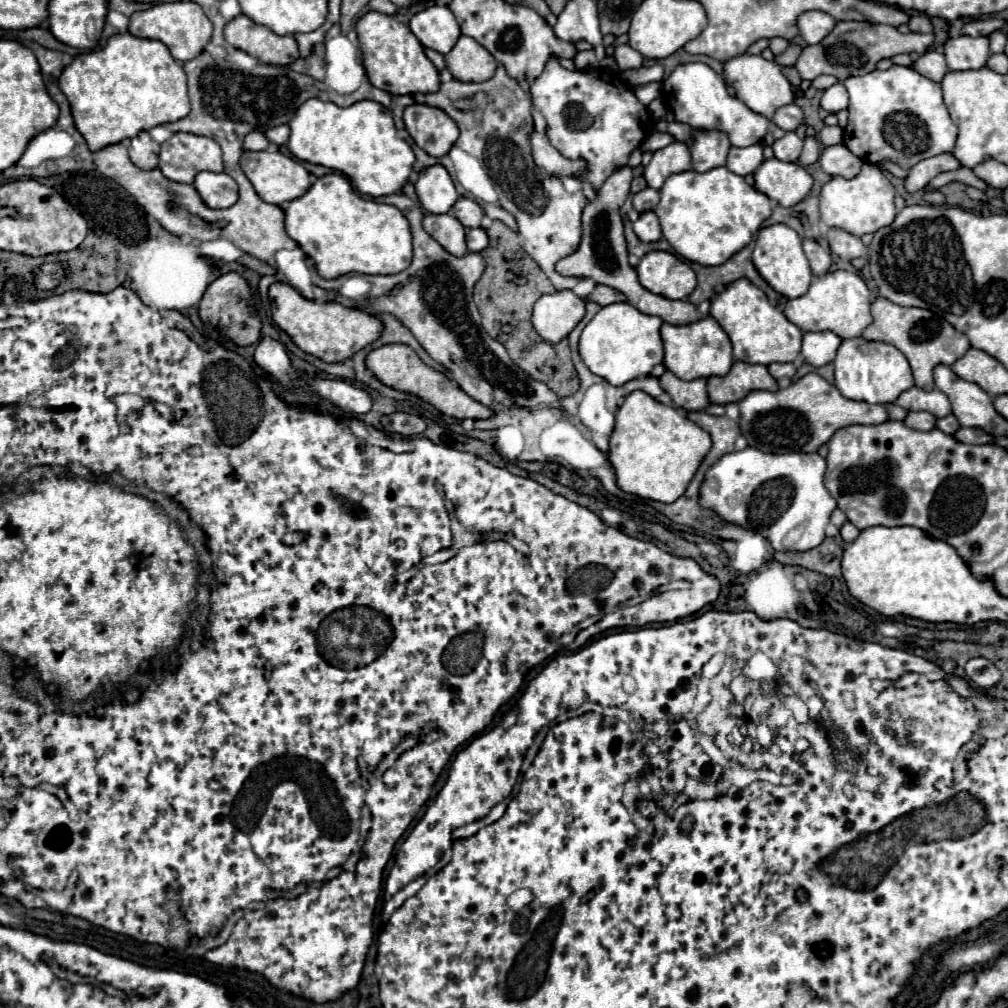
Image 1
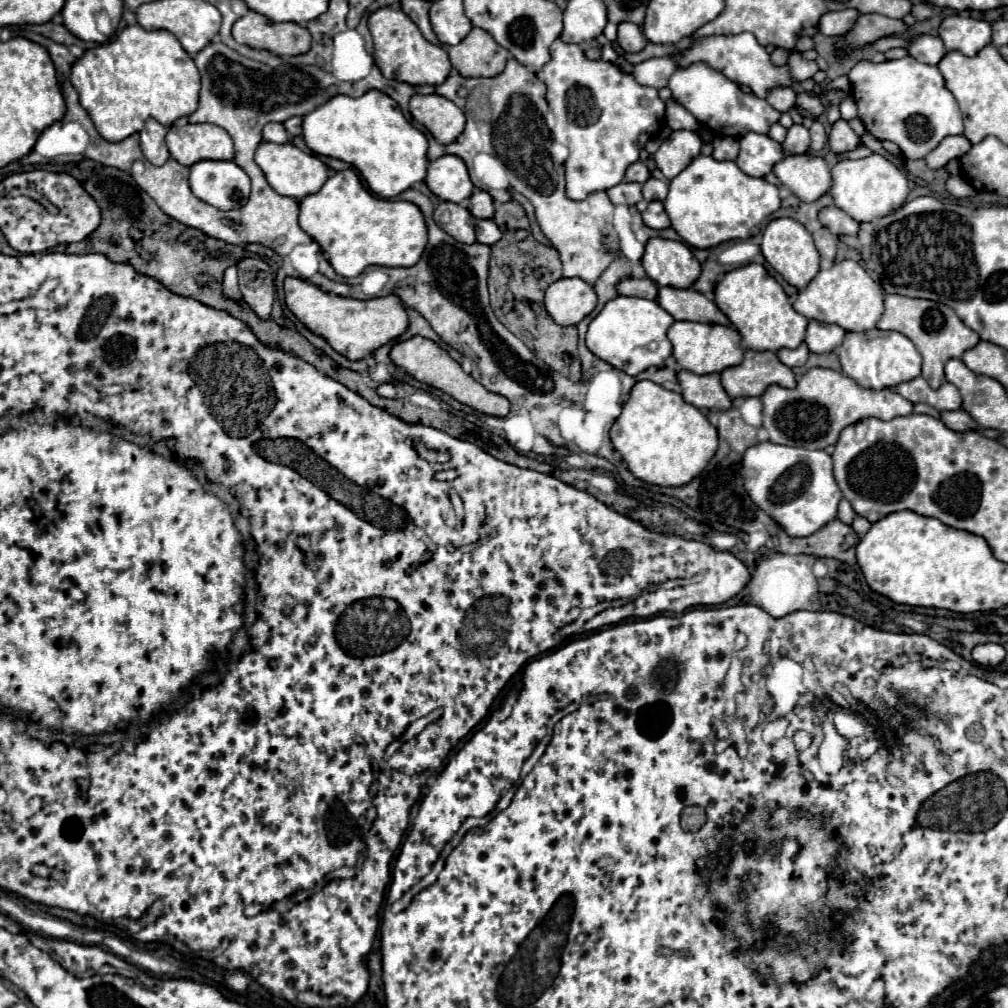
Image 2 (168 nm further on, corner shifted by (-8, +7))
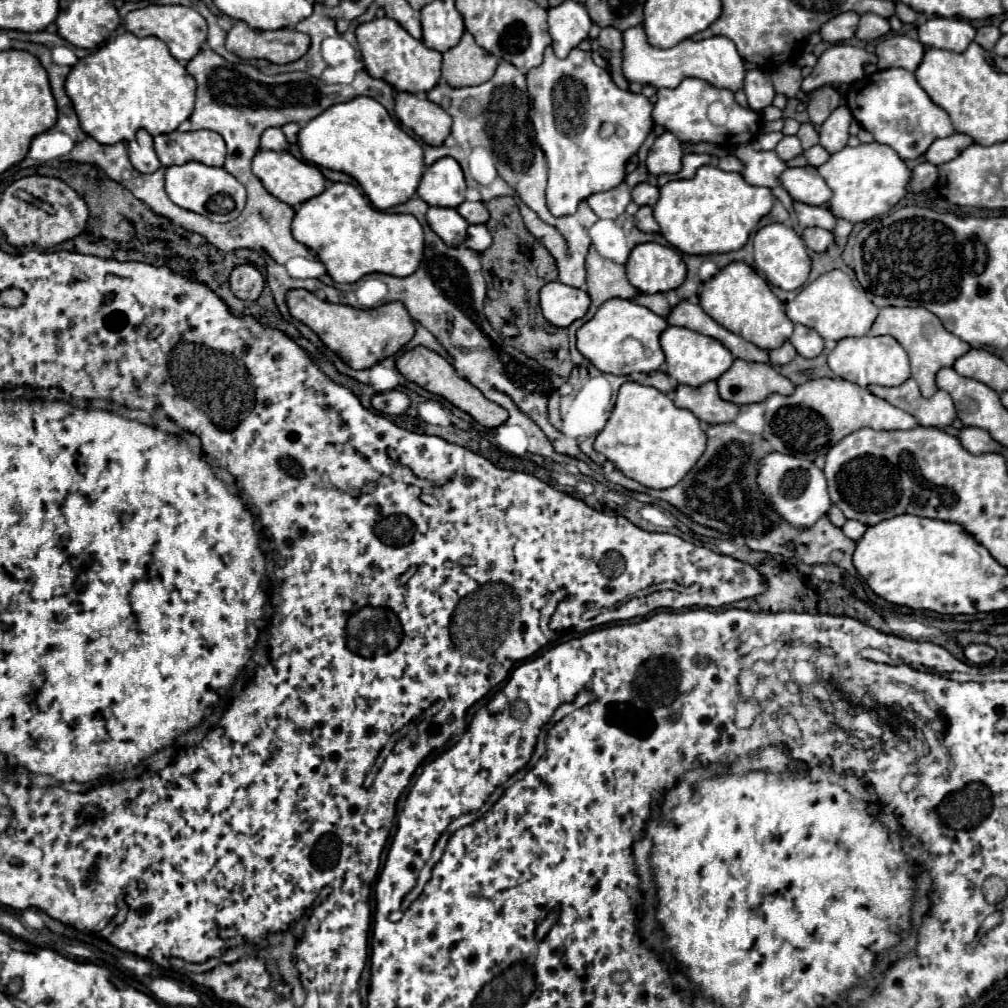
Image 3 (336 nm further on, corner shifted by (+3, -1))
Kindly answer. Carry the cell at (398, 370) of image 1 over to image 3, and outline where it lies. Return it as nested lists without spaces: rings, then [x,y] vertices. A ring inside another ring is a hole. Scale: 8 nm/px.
[[[415,347],[415,349],[407,351],[407,353],[397,361],[397,369],[399,369],[399,373],[401,373],[407,381],[417,383],[419,387],[427,389],[427,391],[433,393],[433,395],[445,397],[449,403],[453,403],[455,407],[459,407],[459,409],[463,409],[465,413],[469,413],[469,415],[471,415],[477,423],[481,423],[483,427],[495,429],[495,427],[503,425],[503,423],[507,421],[507,417],[509,417],[509,413],[507,413],[503,407],[499,407],[497,403],[489,401],[489,399],[487,399],[475,385],[471,385],[467,379],[461,379],[461,377],[455,373],[453,365],[451,365],[445,357],[441,357],[439,353],[435,353],[435,351],[429,351],[429,349],[425,349],[425,347]]]

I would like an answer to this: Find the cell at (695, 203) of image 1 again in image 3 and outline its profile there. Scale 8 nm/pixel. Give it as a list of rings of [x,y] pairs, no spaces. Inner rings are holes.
[[[713,165],[699,167],[693,179],[669,181],[653,207],[659,232],[673,247],[689,255],[727,253],[741,249],[761,217],[771,211],[773,193],[767,187],[749,185],[741,173],[727,173]]]

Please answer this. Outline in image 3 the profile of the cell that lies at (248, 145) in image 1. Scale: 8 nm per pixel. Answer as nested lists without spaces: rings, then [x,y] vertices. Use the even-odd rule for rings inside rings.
[[[271,127],[261,135],[261,149],[269,149],[269,151],[287,151],[289,143],[283,135],[281,129]]]

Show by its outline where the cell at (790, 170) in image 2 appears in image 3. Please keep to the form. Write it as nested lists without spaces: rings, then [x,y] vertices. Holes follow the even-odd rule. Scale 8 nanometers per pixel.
[[[811,165],[799,169],[787,169],[781,175],[781,185],[789,191],[789,195],[795,201],[807,205],[827,205],[833,195],[833,191],[827,187],[823,177]]]

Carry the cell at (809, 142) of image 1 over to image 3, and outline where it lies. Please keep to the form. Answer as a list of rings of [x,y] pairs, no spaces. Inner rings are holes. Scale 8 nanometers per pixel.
[[[803,123],[801,129],[799,129],[799,133],[797,133],[797,137],[799,137],[803,149],[809,149],[809,147],[813,147],[813,145],[819,143],[819,133],[817,133],[817,129],[811,123]]]

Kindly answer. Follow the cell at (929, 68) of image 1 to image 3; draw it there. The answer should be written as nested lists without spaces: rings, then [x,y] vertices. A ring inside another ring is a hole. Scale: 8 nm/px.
[[[893,35],[881,41],[875,49],[879,69],[903,67],[907,71],[915,71],[923,59],[923,53],[925,47],[917,39],[911,39],[907,35]]]

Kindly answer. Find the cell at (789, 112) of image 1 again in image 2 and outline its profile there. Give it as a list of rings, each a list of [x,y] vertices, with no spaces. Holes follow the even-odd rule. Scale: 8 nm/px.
[[[776,87],[776,89],[772,89],[770,93],[768,93],[768,97],[766,97],[766,101],[776,109],[776,111],[780,111],[780,113],[786,113],[786,111],[790,111],[792,107],[796,107],[796,93],[794,93],[794,89],[790,89],[790,87]]]

